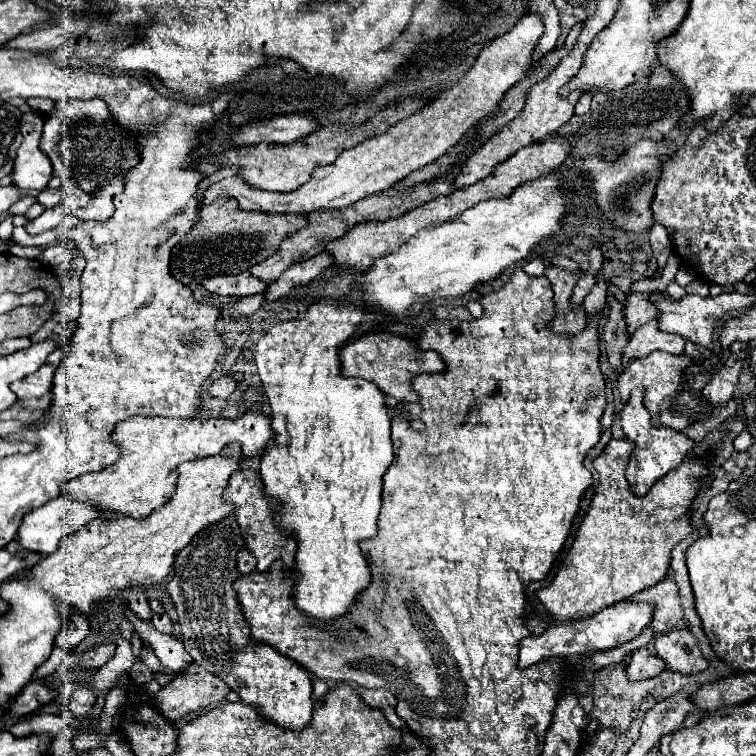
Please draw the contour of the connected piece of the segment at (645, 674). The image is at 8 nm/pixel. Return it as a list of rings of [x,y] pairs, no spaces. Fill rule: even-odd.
[[[639,648],[631,654],[631,664],[627,666],[627,676],[629,676],[629,680],[647,680],[647,678],[657,676],[663,670],[665,670],[663,658],[659,658],[649,648]]]

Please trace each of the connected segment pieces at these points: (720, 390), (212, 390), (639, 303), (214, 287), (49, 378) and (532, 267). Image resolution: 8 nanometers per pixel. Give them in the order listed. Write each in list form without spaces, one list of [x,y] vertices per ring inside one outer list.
[[[733,342],[731,344],[731,356],[727,358],[727,362],[711,376],[711,380],[705,384],[703,388],[703,396],[707,396],[707,400],[713,406],[723,406],[731,400],[741,368],[743,368],[743,358],[747,352],[747,342]]]
[[[227,374],[227,376],[221,376],[221,378],[217,378],[211,386],[209,386],[209,396],[215,396],[215,398],[227,398],[233,390],[235,390],[235,380],[231,378],[231,374]]]
[[[629,294],[623,306],[623,314],[625,314],[625,322],[627,322],[627,332],[629,336],[643,324],[651,322],[655,318],[655,304],[647,304],[647,300],[643,300],[643,296],[647,294]]]
[[[245,270],[245,272],[233,274],[233,276],[207,278],[203,282],[203,286],[211,294],[219,294],[219,296],[249,296],[249,294],[265,292],[269,284],[265,284],[263,280],[257,280],[255,276],[251,276],[249,270]]]
[[[55,348],[47,362],[33,374],[25,376],[23,380],[17,380],[15,384],[11,384],[11,390],[17,394],[17,398],[25,400],[25,398],[37,398],[37,396],[43,396],[45,392],[49,392],[51,384],[53,384],[53,378],[55,378],[55,372],[57,368],[61,366],[65,358],[65,350],[63,348]]]
[[[537,258],[537,260],[527,260],[525,266],[523,266],[523,270],[525,270],[527,274],[531,274],[531,276],[543,276],[543,274],[545,274],[545,266],[543,266],[543,260],[541,260],[541,258]]]

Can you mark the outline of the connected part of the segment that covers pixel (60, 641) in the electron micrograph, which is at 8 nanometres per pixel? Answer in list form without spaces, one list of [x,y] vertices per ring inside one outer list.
[[[69,610],[69,624],[57,634],[55,644],[63,652],[71,652],[87,634],[89,634],[89,620],[79,616],[79,612]]]

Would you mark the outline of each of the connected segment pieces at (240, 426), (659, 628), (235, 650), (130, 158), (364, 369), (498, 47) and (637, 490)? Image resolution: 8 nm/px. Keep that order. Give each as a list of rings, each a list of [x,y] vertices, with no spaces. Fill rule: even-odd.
[[[245,412],[235,420],[135,416],[135,420],[123,420],[115,424],[111,434],[111,440],[119,446],[117,462],[103,468],[103,472],[83,474],[77,480],[67,482],[61,494],[69,500],[89,502],[101,512],[113,510],[133,518],[147,516],[153,508],[159,508],[169,500],[175,488],[177,464],[219,454],[219,450],[231,442],[239,442],[243,456],[251,458],[255,454],[263,454],[263,448],[267,448],[271,436],[271,418],[259,412]]]
[[[665,576],[655,586],[637,592],[631,600],[655,604],[655,616],[653,616],[653,622],[649,624],[649,628],[655,634],[665,634],[665,632],[677,628],[683,620],[683,606],[681,606],[681,598],[679,598],[679,588],[671,576]]]
[[[227,516],[219,522],[203,528],[191,540],[191,544],[177,556],[175,570],[173,570],[175,574],[173,574],[171,582],[167,584],[167,592],[173,600],[173,606],[179,616],[183,644],[185,644],[185,650],[191,654],[193,662],[203,666],[213,676],[221,678],[233,692],[239,694],[241,702],[259,706],[259,712],[263,716],[267,716],[269,720],[273,720],[275,724],[279,724],[281,728],[291,728],[291,730],[305,728],[311,722],[311,714],[313,714],[313,688],[311,688],[309,672],[295,660],[279,654],[273,646],[251,640],[249,624],[243,616],[237,594],[233,590],[233,582],[237,578],[241,578],[241,574],[237,570],[237,552],[243,548],[243,536],[239,530],[241,528],[239,528],[237,520],[233,516]]]
[[[101,98],[93,100],[63,100],[57,102],[57,106],[45,116],[45,128],[43,128],[43,138],[39,148],[47,154],[47,158],[53,164],[53,174],[61,178],[61,182],[69,186],[61,186],[63,194],[63,204],[71,208],[71,212],[79,220],[107,220],[111,218],[113,208],[113,194],[123,192],[123,178],[127,170],[139,164],[139,140],[127,128],[121,128],[109,114],[107,104]]]
[[[369,332],[353,342],[349,342],[347,346],[341,348],[341,370],[345,376],[357,376],[363,380],[373,382],[381,392],[401,400],[401,402],[417,402],[417,392],[411,386],[411,380],[417,374],[423,372],[443,372],[445,370],[445,362],[441,360],[441,356],[437,352],[431,350],[419,350],[415,346],[415,340],[391,334],[391,332]]]
[[[525,14],[513,30],[485,46],[467,76],[445,90],[441,98],[417,114],[397,122],[385,134],[345,150],[333,164],[315,168],[313,178],[295,192],[275,192],[275,200],[267,200],[267,214],[309,214],[315,210],[345,208],[359,202],[361,198],[391,188],[411,172],[435,162],[449,148],[453,148],[471,126],[493,112],[511,86],[527,76],[527,72],[533,68],[533,52],[543,34],[543,28],[545,26],[539,14]]]
[[[635,388],[629,396],[629,402],[625,404],[625,408],[621,410],[621,426],[625,436],[635,442],[635,450],[631,454],[631,462],[627,466],[627,480],[631,486],[633,494],[643,496],[657,480],[661,480],[667,472],[675,470],[691,452],[693,448],[693,440],[689,440],[685,434],[675,432],[667,426],[653,426],[651,424],[651,416],[649,410],[643,404],[643,388]]]

